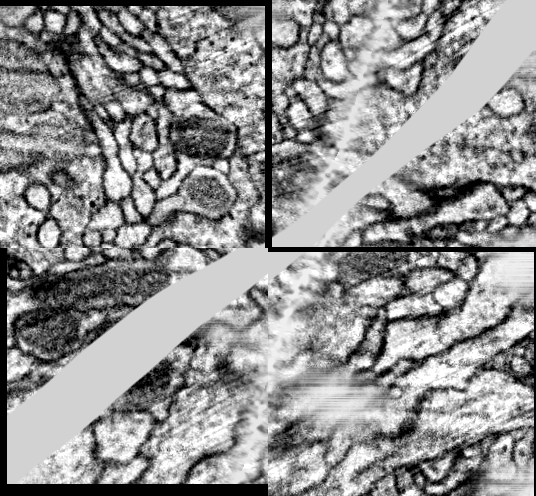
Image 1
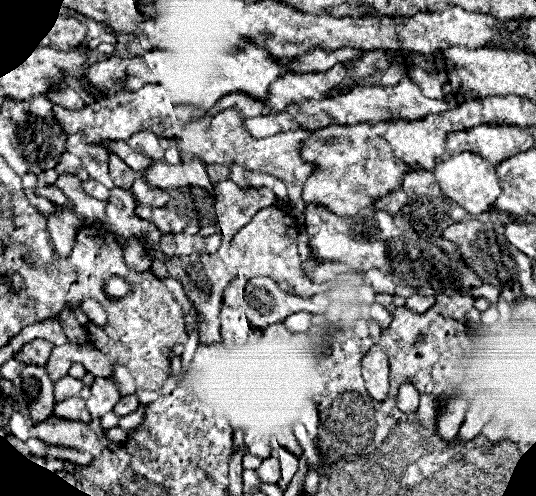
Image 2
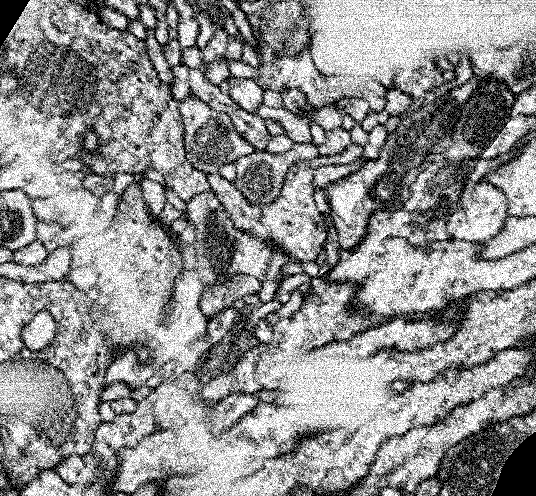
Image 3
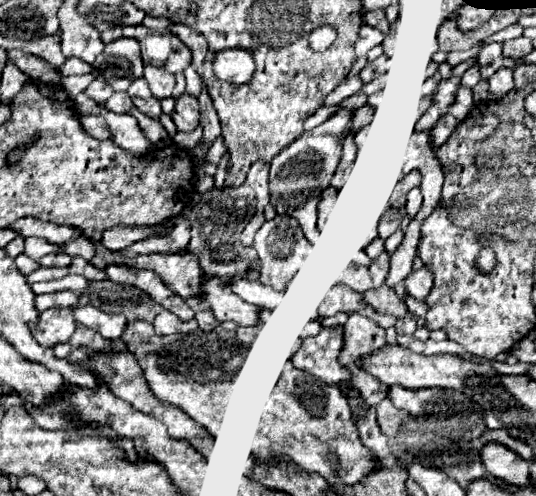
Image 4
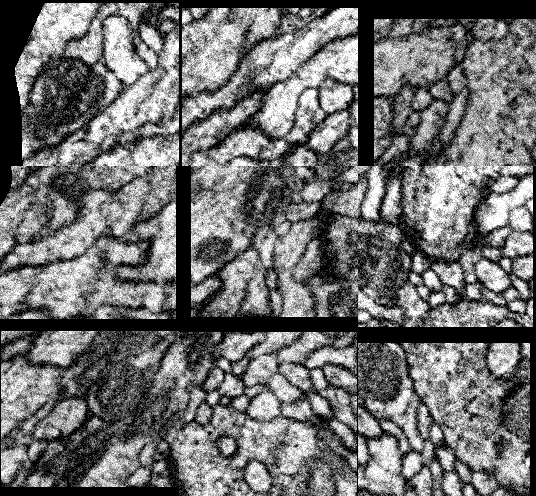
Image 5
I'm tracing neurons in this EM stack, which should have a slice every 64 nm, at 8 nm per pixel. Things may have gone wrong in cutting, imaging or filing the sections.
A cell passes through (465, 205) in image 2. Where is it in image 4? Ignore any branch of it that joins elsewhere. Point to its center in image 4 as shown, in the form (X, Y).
(443, 494)

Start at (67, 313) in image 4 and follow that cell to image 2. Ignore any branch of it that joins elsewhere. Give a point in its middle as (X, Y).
(147, 143)

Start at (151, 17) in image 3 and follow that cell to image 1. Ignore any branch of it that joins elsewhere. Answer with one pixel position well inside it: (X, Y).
(135, 27)

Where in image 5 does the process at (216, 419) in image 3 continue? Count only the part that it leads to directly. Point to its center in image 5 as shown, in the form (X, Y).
(309, 114)

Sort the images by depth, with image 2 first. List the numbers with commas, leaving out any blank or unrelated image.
2, 3, 1, 5, 4

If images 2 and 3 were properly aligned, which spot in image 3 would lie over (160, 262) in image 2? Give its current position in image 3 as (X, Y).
(193, 291)

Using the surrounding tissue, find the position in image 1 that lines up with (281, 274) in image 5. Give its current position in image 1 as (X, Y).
(224, 248)

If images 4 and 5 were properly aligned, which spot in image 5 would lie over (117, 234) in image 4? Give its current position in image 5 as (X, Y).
(399, 166)

